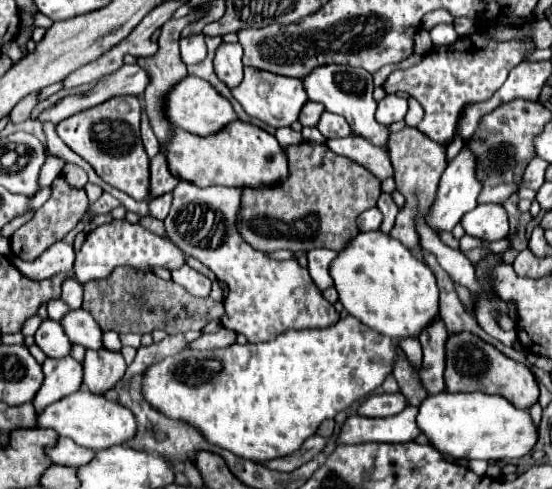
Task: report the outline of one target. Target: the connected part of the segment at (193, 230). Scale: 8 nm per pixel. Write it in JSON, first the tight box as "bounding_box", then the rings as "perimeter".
{"bounding_box":[165,181,339,343],"perimeter":[[[181,181],[173,191],[173,205],[165,219],[165,231],[169,239],[191,255],[205,263],[221,281],[227,281],[229,295],[225,299],[225,315],[221,325],[235,333],[243,333],[249,343],[269,341],[289,329],[331,327],[339,321],[335,307],[313,285],[307,269],[295,259],[277,261],[267,253],[253,249],[239,233],[237,215],[241,211],[239,187],[197,187],[189,181]]]}

